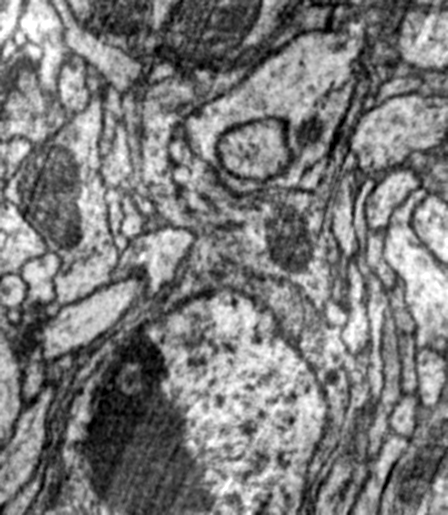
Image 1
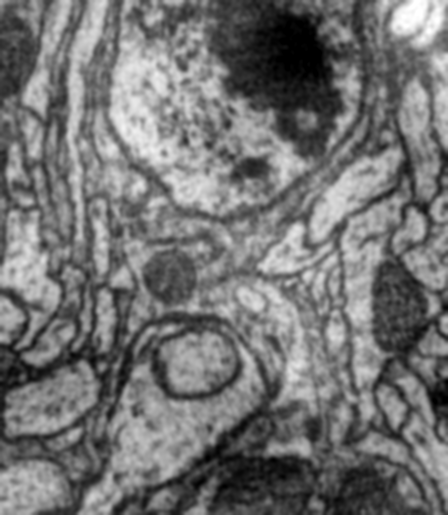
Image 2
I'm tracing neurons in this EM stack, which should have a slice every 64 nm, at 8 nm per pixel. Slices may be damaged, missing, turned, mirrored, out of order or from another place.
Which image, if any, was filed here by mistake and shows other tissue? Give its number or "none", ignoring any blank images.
none

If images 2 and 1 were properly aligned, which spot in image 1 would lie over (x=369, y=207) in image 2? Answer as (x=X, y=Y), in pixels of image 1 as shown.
(x=87, y=293)

